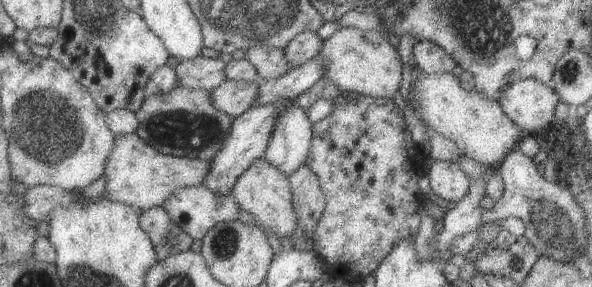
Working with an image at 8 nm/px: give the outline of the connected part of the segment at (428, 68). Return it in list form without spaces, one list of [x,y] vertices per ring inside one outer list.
[[[430,39],[418,41],[412,51],[413,65],[423,74],[452,72],[457,65],[443,48],[430,42]]]

